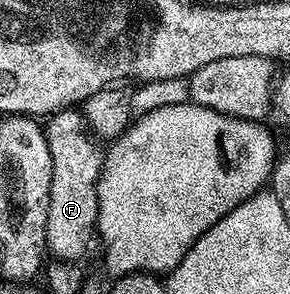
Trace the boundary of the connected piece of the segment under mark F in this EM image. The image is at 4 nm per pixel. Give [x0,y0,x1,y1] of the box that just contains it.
[45,108,104,262]

